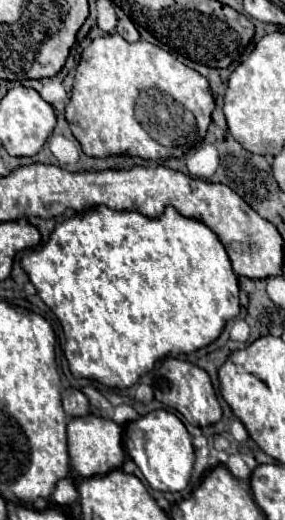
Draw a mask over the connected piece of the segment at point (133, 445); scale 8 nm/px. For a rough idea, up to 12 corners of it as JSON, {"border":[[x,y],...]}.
{"border":[[172,411],[128,423],[124,447],[152,489],[186,489],[192,437]]}

